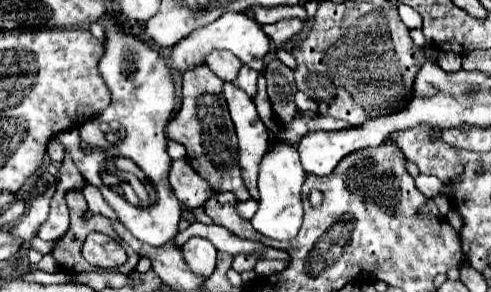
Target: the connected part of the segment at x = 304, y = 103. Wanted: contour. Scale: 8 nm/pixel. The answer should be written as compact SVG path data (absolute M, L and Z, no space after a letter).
M301 91L295 93L295 103L297 103L297 107L299 107L301 111L317 111L317 103L311 101L311 99L309 99L305 93L301 93Z

